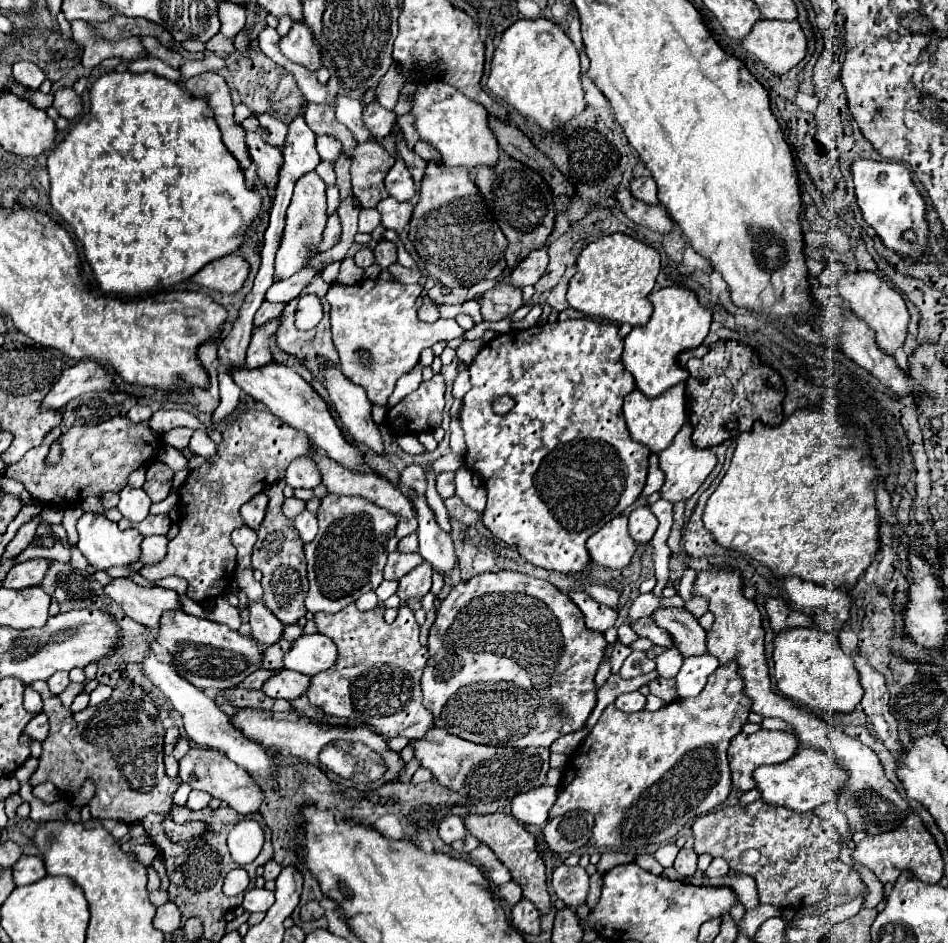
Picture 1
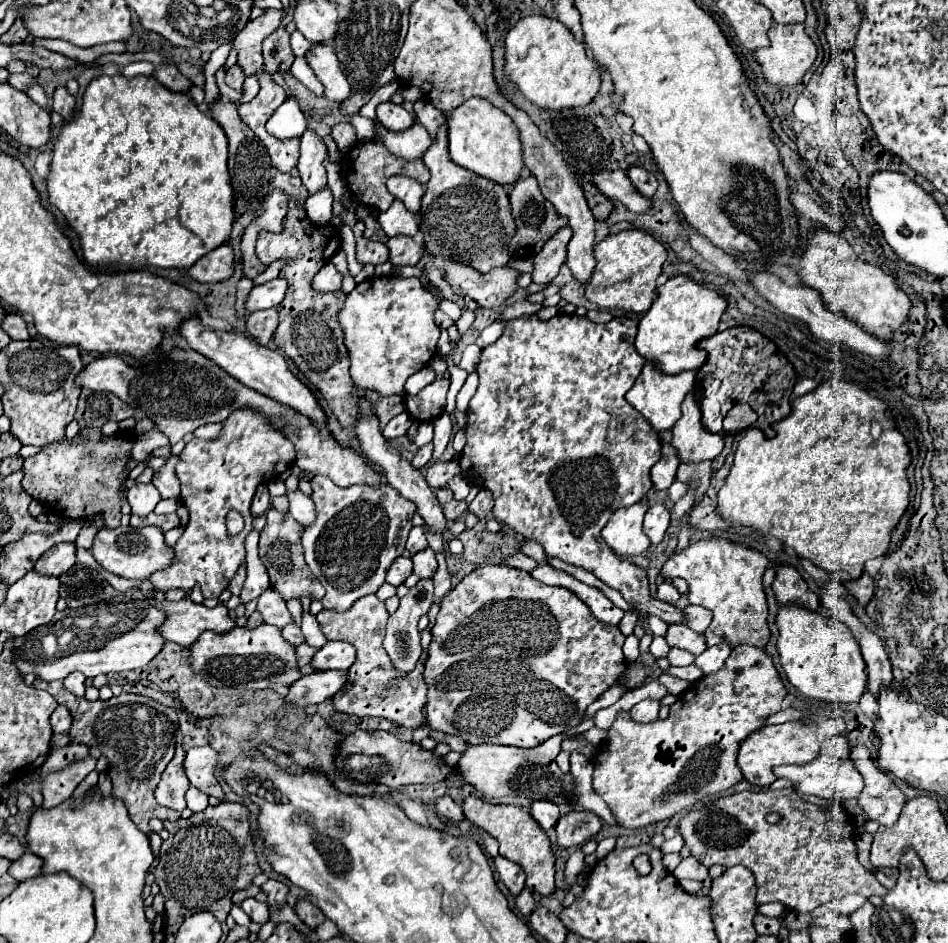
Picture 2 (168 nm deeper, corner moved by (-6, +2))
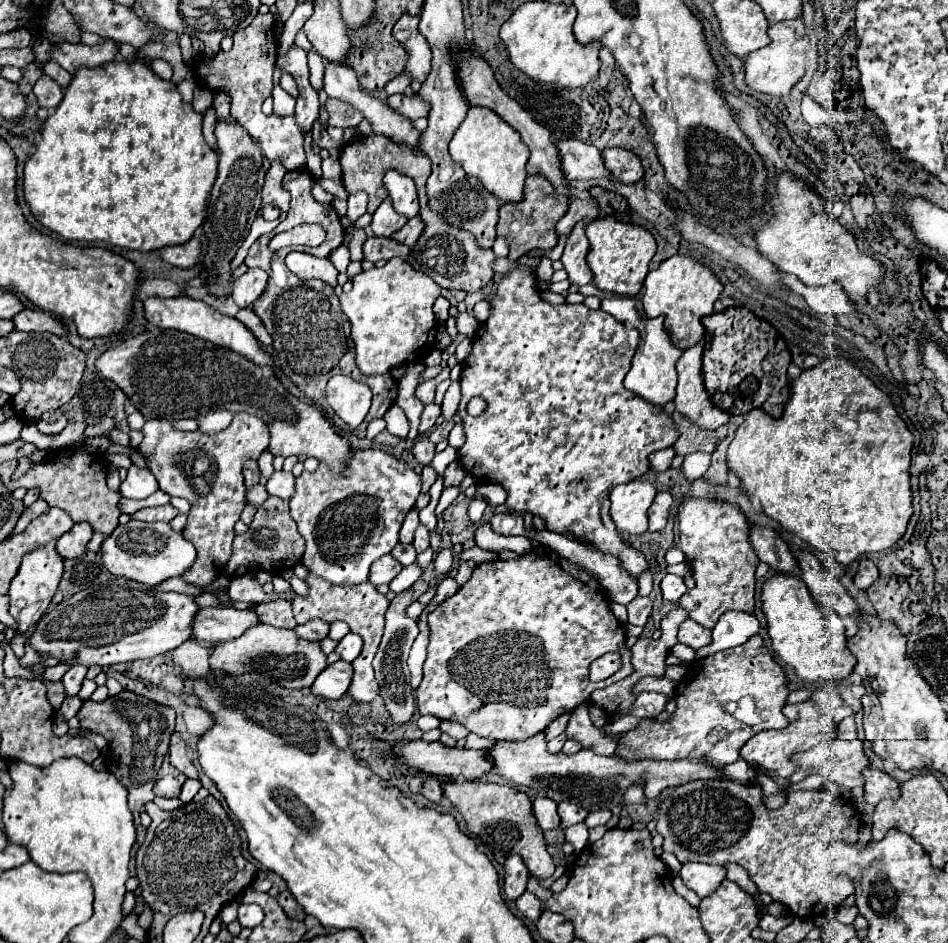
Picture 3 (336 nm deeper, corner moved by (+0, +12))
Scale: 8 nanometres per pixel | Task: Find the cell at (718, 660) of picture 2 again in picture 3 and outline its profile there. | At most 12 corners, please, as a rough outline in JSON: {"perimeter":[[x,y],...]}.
{"perimeter":[[724,612],[712,630],[710,652],[740,646],[758,634],[754,614]]}

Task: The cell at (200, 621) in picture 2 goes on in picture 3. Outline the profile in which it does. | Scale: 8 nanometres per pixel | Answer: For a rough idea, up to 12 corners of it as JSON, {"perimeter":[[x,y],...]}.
{"perimeter":[[202,608],[194,640],[234,640],[254,624],[254,610]]}

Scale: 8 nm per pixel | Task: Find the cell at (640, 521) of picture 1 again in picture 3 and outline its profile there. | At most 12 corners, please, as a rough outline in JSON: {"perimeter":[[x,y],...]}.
{"perimeter":[[658,492],[648,510],[648,530],[666,526],[674,498]]}

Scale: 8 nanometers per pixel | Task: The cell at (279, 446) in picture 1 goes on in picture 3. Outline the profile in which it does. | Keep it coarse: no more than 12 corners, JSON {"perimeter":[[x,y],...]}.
{"perimeter":[[238,412],[216,434],[146,420],[138,452],[160,490],[192,506],[182,534],[208,586],[246,506],[242,464],[268,426]]}

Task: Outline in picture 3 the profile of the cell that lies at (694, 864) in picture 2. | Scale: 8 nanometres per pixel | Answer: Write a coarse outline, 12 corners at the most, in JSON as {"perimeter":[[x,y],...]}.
{"perimeter":[[688,862],[680,878],[706,898],[726,878],[726,868]]}

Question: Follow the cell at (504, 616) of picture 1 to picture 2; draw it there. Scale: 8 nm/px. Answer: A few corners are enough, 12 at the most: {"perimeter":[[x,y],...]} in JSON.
{"perimeter":[[478,566],[440,602],[434,730],[534,748],[626,670],[570,590]]}

